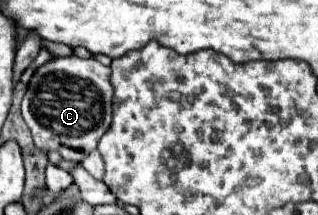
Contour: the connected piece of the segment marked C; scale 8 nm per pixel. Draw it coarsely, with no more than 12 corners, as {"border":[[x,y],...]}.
{"border":[[75,55],[35,71],[23,119],[79,163],[111,125],[111,69]]}

